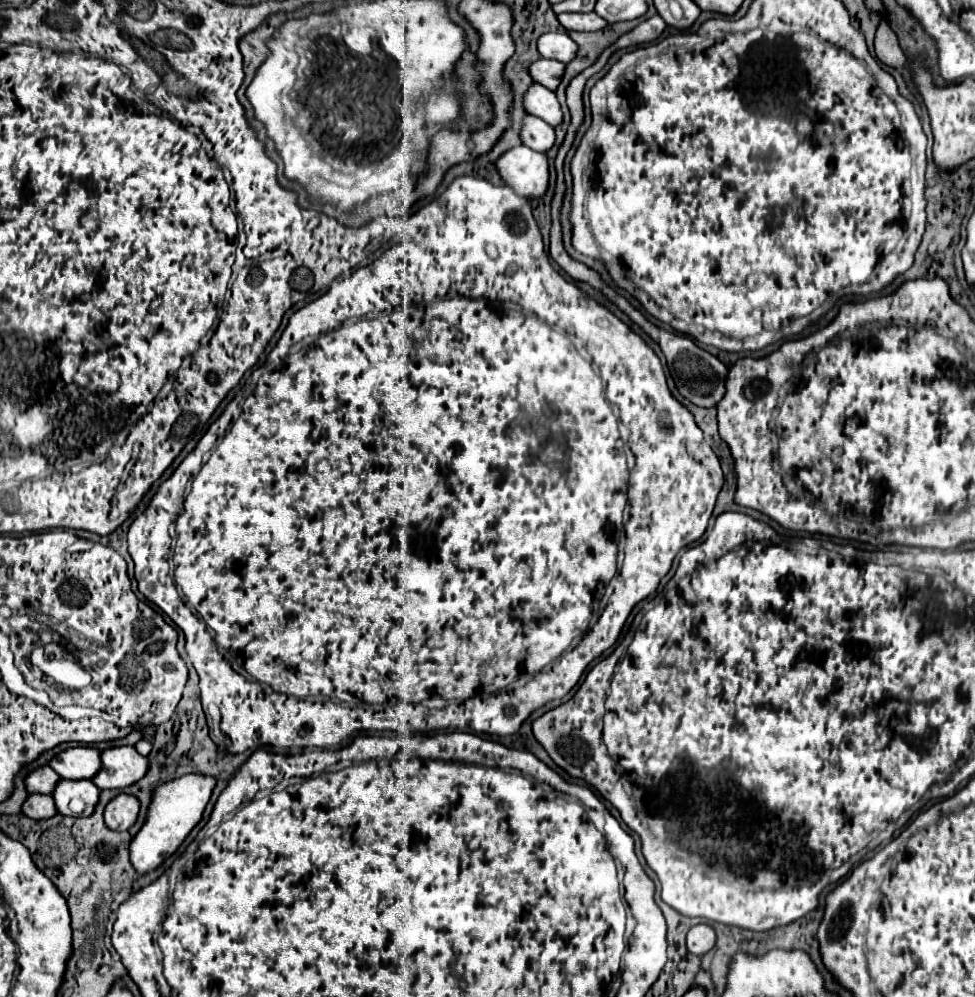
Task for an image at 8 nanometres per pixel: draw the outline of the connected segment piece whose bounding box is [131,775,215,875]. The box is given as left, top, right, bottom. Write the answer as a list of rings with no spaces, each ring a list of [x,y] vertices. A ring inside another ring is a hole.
[[[183,775],[183,779],[165,783],[163,787],[159,787],[159,791],[155,791],[147,821],[131,841],[131,863],[139,875],[155,871],[167,857],[171,857],[179,849],[191,829],[201,821],[213,787],[215,779],[207,779],[205,775]]]

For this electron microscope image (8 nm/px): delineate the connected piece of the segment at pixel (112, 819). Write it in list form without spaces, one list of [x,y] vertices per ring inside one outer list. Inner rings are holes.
[[[117,795],[107,807],[105,807],[105,823],[113,831],[127,831],[135,825],[139,815],[139,799],[131,795]]]

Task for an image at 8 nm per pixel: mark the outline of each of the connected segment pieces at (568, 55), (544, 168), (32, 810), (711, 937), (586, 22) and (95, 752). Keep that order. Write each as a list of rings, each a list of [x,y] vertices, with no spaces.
[[[547,33],[539,37],[539,53],[543,59],[569,63],[577,55],[577,45],[567,33]]]
[[[519,145],[497,161],[497,169],[503,181],[521,197],[539,199],[547,193],[549,165],[545,153],[537,153],[525,145]]]
[[[33,793],[23,805],[23,813],[35,821],[41,821],[41,819],[51,819],[53,815],[57,815],[57,807],[51,795]]]
[[[695,925],[691,927],[691,931],[687,933],[687,949],[693,955],[705,955],[707,951],[711,951],[715,947],[715,931],[709,925]]]
[[[561,13],[559,23],[567,31],[599,31],[607,25],[605,19],[601,19],[597,13]]]
[[[89,745],[73,747],[63,753],[59,753],[51,767],[63,777],[63,779],[93,779],[101,771],[101,751]]]

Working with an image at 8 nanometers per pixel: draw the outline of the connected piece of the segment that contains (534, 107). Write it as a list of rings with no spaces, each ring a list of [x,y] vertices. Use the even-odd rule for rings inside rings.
[[[533,83],[525,95],[525,109],[529,115],[535,115],[549,123],[551,127],[557,127],[563,121],[561,105],[553,91],[547,91],[543,85]]]

